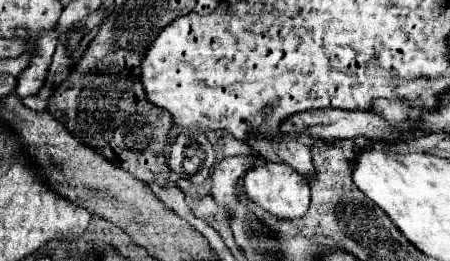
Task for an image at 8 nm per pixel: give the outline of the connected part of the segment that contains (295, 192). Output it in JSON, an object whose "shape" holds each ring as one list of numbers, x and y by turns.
{"shape":[[265,162,257,168,251,168,243,178,243,188,245,188,245,196,253,204,261,206,269,214,283,218,283,220,301,218,309,208,309,182,299,172,293,172,289,164]]}

